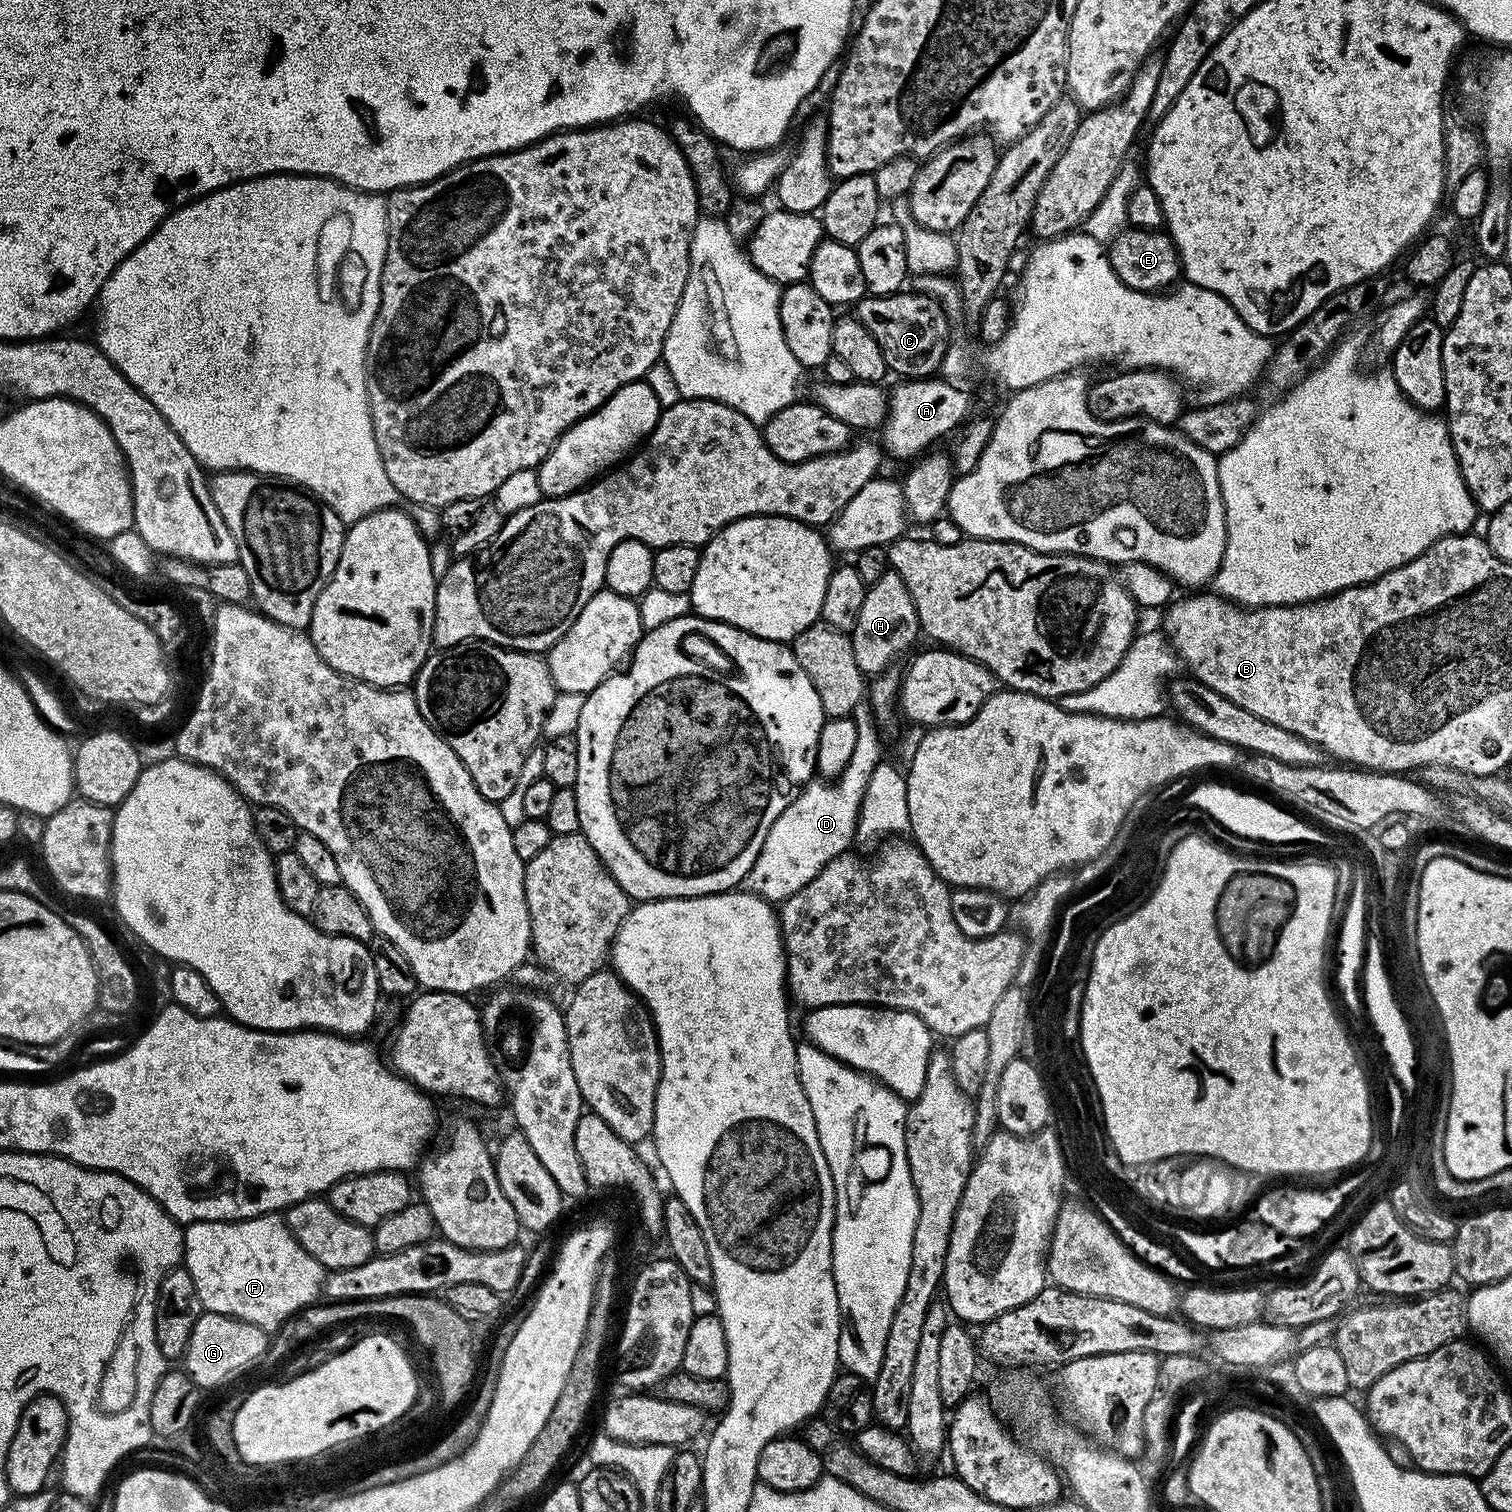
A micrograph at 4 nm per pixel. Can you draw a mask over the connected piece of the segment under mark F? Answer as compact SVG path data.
M279 1213L248 1220L200 1220L187 1225L182 1260L204 1311L237 1317L269 1334L300 1309L313 1305L326 1279L325 1268L298 1245Z

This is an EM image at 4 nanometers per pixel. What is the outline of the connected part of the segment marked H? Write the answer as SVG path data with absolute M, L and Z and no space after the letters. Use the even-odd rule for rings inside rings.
M889 570L878 578L878 582L867 585L868 593L862 598L862 610L858 610L858 622L852 627L850 633L854 646L854 658L858 661L858 670L864 672L865 677L879 676L881 672L889 671L892 664L916 639L921 639L922 625L920 623L920 609L917 597L912 597L908 589L909 581L894 571Z

